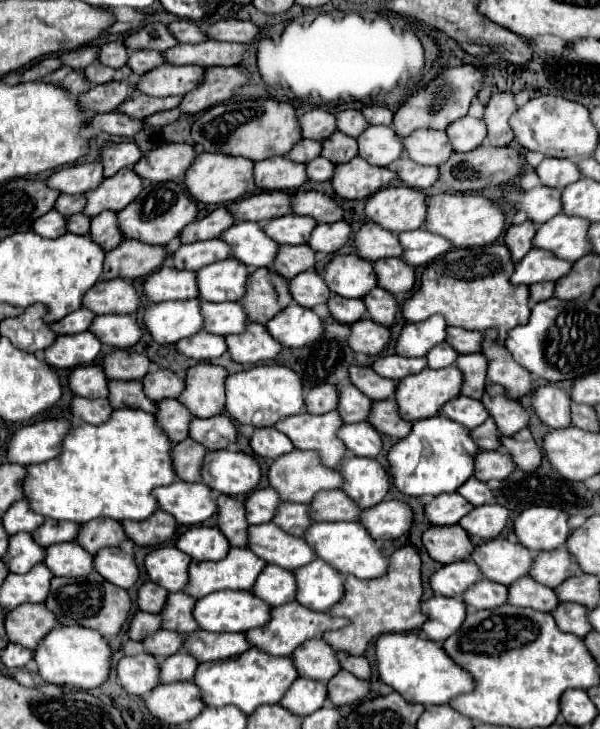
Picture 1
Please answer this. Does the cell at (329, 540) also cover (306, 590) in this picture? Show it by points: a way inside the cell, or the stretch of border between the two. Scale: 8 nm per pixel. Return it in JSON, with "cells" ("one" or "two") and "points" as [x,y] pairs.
{"cells":"two","points":[[316,557],[324,560],[329,566],[332,566],[345,577]]}

